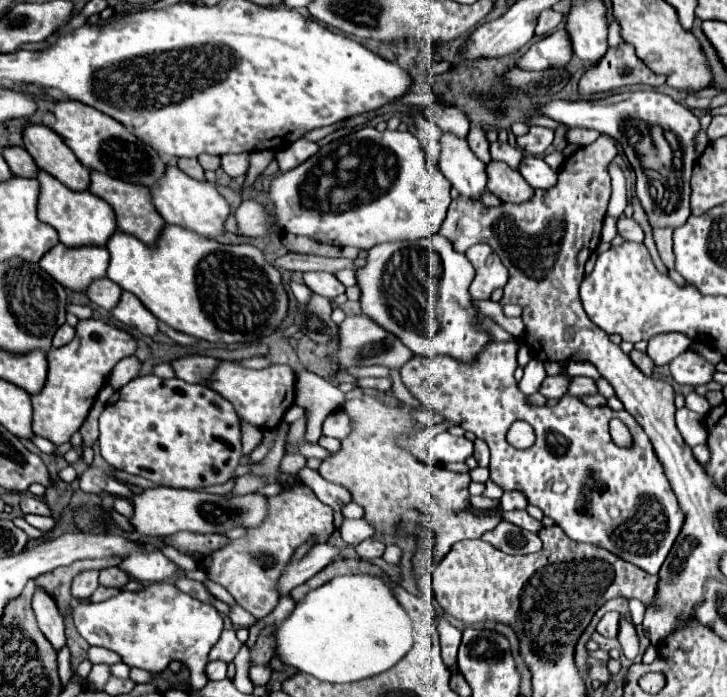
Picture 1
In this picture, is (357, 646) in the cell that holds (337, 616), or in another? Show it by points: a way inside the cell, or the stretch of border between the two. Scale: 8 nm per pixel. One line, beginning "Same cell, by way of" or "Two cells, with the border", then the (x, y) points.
Same cell, by way of (348, 631)

